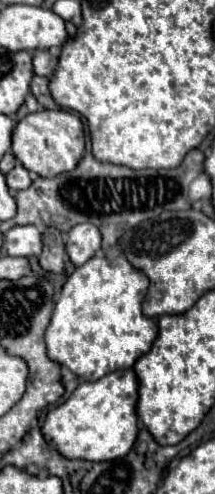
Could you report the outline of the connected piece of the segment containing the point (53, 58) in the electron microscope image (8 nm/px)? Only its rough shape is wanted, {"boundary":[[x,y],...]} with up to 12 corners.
{"boundary":[[34,51],[34,71],[52,77],[58,65],[54,51]]}

